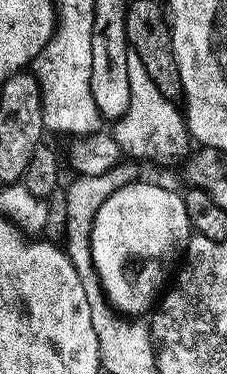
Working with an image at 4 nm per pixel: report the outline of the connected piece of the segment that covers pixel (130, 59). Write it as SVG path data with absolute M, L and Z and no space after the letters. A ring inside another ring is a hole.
M132 50L127 54L127 78L131 82L131 102L111 128L111 135L121 147L122 153L137 162L154 160L157 164L164 160L177 160L181 155L184 157L190 151L191 137L185 126L182 109L174 101L159 94L159 89L155 87L155 82L151 82L139 54Z

